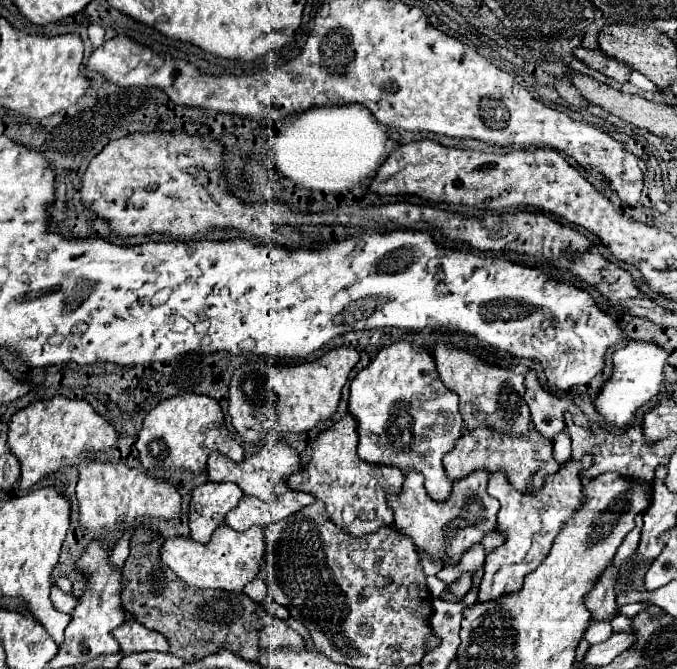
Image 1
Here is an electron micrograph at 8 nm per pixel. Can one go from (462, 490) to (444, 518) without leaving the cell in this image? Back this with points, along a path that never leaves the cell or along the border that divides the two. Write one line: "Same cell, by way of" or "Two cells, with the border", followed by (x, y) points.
Same cell, by way of (451, 504)

